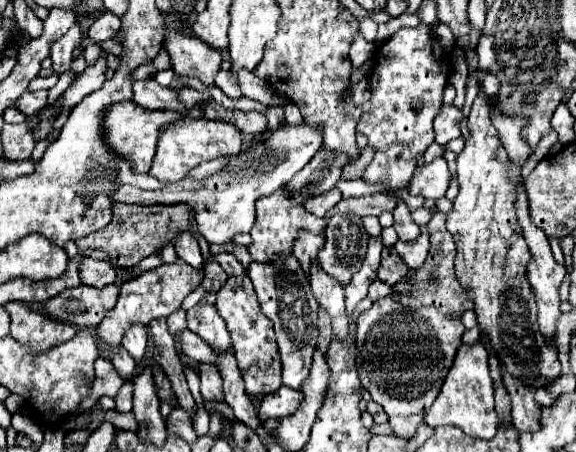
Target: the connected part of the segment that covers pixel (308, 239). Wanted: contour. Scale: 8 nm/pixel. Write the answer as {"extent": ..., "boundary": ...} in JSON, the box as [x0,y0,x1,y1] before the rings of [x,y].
{"extent":[294,232,324,276],"boundary":[[[302,232],[302,236],[294,244],[294,256],[298,256],[298,262],[300,262],[302,272],[306,276],[310,272],[312,260],[316,258],[316,254],[320,252],[322,246],[324,246],[324,236],[316,236],[316,234],[310,234],[310,232]]]}

